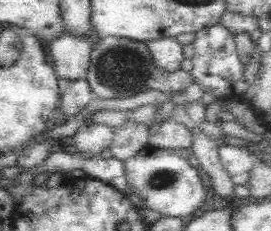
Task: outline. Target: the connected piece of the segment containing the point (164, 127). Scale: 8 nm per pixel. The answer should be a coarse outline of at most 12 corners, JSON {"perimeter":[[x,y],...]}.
{"perimeter":[[184,121],[148,126],[148,144],[184,153],[192,144]]}

